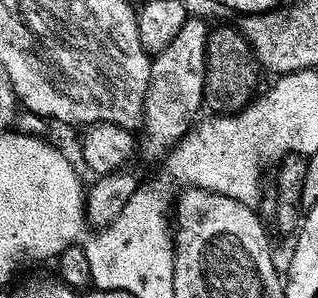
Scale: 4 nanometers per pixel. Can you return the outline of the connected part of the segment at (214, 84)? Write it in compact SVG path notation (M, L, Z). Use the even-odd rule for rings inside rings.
M237 27L217 28L208 38L206 55L206 103L211 113L218 116L236 116L254 103L258 92L258 79L264 76L248 38ZM258 92L258 93L257 93Z

